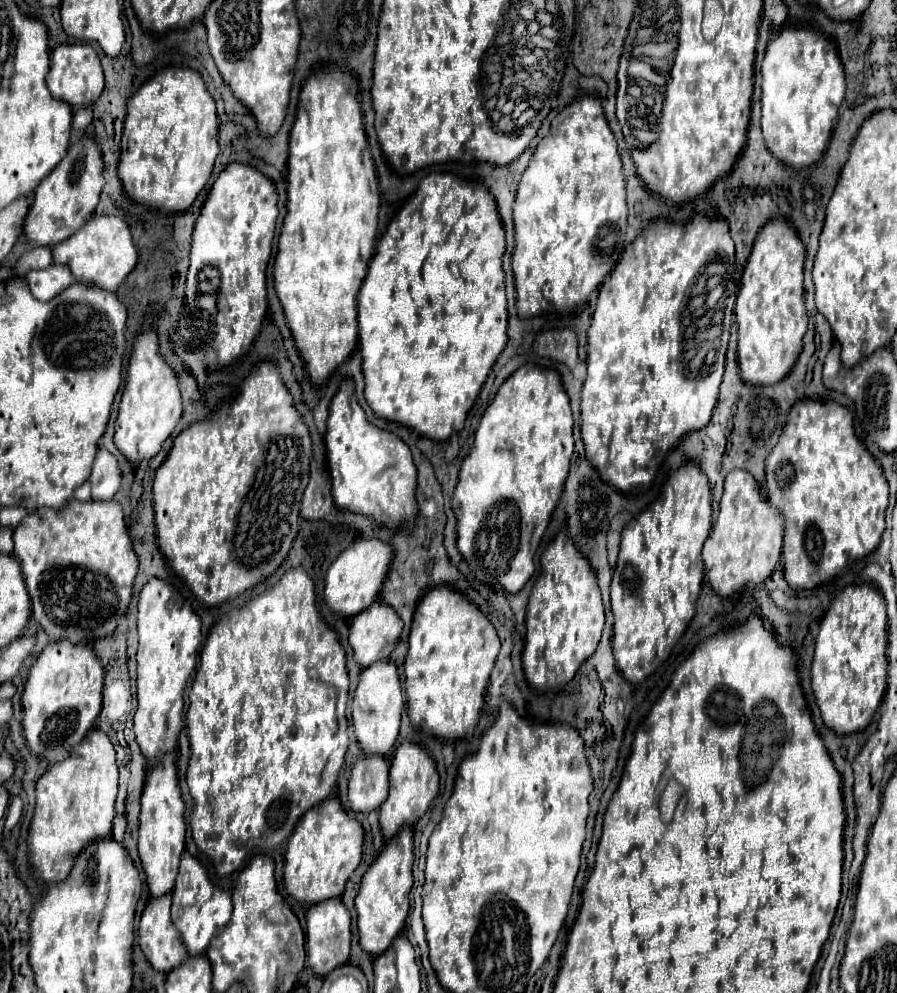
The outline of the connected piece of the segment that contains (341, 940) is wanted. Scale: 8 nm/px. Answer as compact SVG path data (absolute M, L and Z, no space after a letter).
M338 897L328 899L328 901L320 901L320 903L316 903L316 905L312 905L308 909L308 913L306 913L308 963L318 975L326 975L334 967L338 967L338 965L348 961L348 957L350 957L350 941L352 941L350 925L352 925L350 913L348 913L348 909L342 905L342 901Z

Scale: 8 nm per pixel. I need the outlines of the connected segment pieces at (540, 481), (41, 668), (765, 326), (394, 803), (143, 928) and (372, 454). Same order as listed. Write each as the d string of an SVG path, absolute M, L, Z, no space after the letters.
M522 365L520 369L516 369L506 381L504 385L498 389L494 401L486 407L480 425L476 429L474 435L474 447L470 449L468 457L462 461L460 473L458 473L458 485L454 491L454 499L452 499L452 509L458 517L458 549L464 555L464 559L468 561L468 565L472 567L472 571L476 573L476 579L482 583L488 583L492 587L502 587L508 593L518 593L524 583L532 577L534 573L534 553L540 545L540 539L544 535L544 529L548 525L550 513L554 511L560 495L562 495L562 485L566 481L566 473L568 473L568 465L570 465L570 457L574 451L574 439L572 439L572 411L570 411L570 401L568 395L564 391L562 379L554 369L544 369L538 365Z
M60 639L46 645L30 667L22 693L24 735L38 757L44 757L52 765L54 761L62 761L62 757L82 741L100 715L102 683L104 669L88 643L70 643L68 639Z
M770 219L758 233L752 253L740 275L736 299L738 321L738 367L744 381L770 385L786 377L806 333L808 317L804 309L804 243L786 219Z
M402 741L396 747L390 767L390 793L380 807L380 825L386 839L394 837L400 831L400 827L414 825L426 813L426 809L438 795L438 779L440 777L436 771L436 761L424 747L412 741Z
M166 893L164 897L152 897L142 913L138 927L140 949L144 951L150 965L164 973L188 957L182 935L172 923L170 905L172 893Z
M352 377L340 381L330 401L326 421L326 459L332 477L334 503L340 509L374 517L388 527L404 527L416 515L416 467L408 445L390 431L378 429L366 419L356 401L356 385Z

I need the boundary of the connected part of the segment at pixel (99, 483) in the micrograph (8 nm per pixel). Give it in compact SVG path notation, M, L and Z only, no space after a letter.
M98 447L92 479L88 479L88 483L92 485L92 499L112 499L118 491L118 485L112 483L118 481L116 475L118 475L116 457L106 447Z

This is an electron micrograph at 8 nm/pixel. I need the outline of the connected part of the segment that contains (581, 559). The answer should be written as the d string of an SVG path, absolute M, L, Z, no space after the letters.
M562 527L556 533L556 537L546 545L540 557L540 565L542 569L532 587L528 611L526 611L526 647L522 655L522 665L528 683L540 691L546 691L544 687L550 689L564 687L576 675L578 667L596 651L604 627L604 609L602 609L602 597L600 597L596 573L594 569L590 569L588 559L574 545L566 527Z

